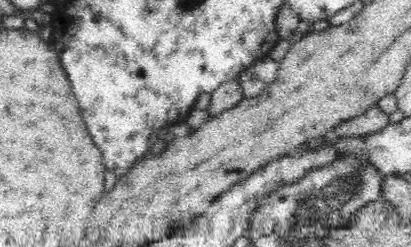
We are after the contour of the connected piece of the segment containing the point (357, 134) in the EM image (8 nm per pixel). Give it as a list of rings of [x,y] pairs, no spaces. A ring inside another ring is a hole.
[[[372,105],[364,114],[339,124],[334,133],[340,138],[363,138],[380,133],[390,124],[390,113],[380,105]]]

